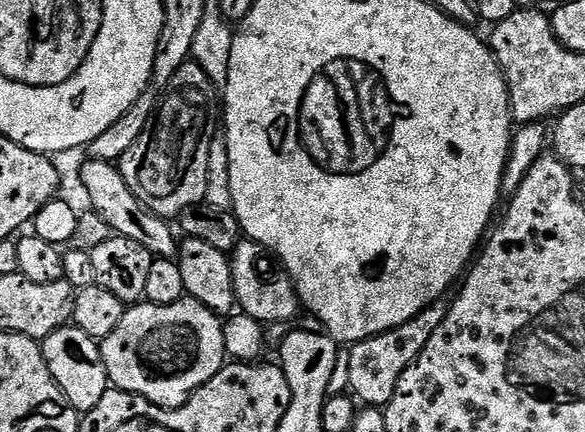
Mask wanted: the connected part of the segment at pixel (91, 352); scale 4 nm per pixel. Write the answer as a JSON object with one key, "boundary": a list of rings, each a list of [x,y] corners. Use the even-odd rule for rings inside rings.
{"boundary":[[[73,324],[62,326],[60,330],[54,330],[53,333],[42,339],[43,359],[65,400],[74,410],[79,411],[80,415],[87,414],[101,401],[101,396],[109,389],[107,380],[107,369],[103,359],[103,351],[100,343],[96,339],[85,336],[81,328]]]}

